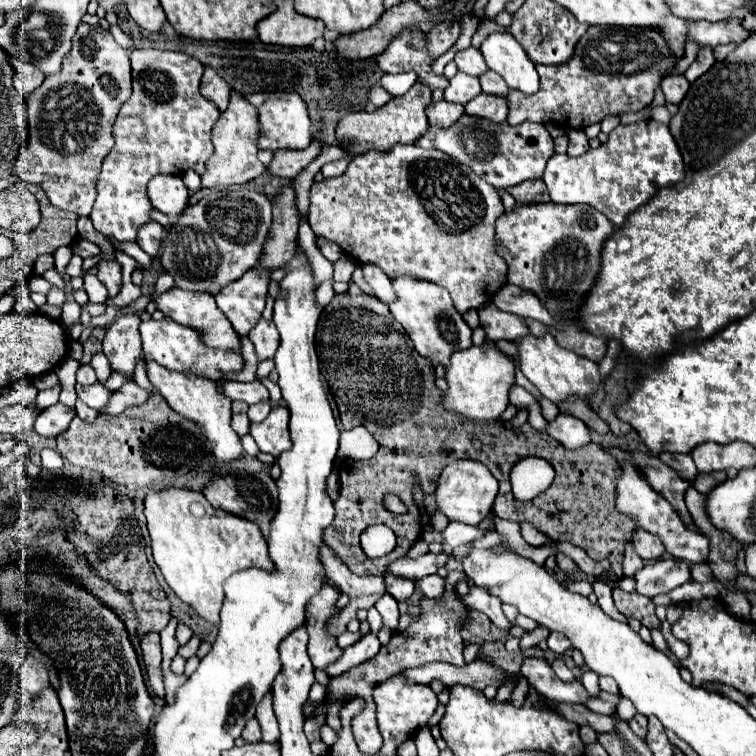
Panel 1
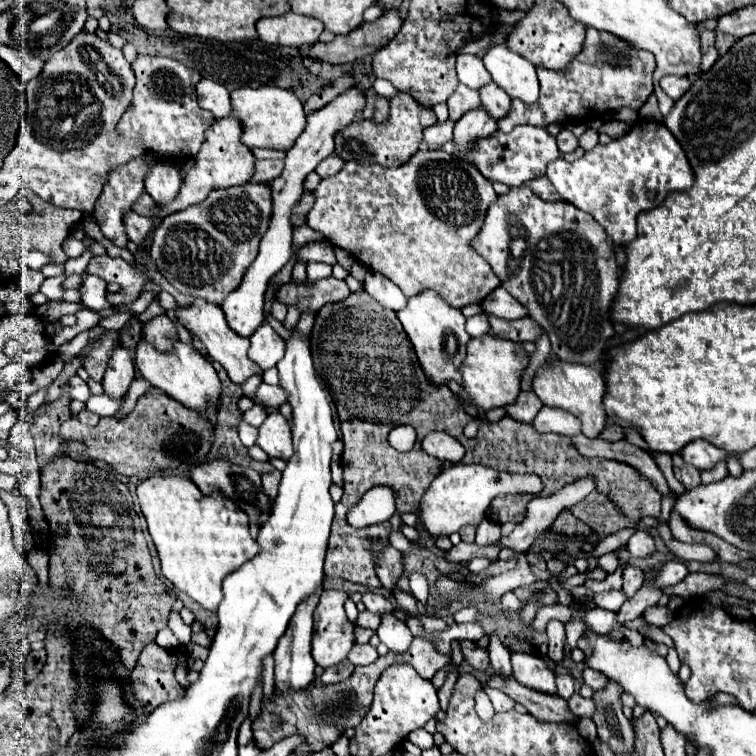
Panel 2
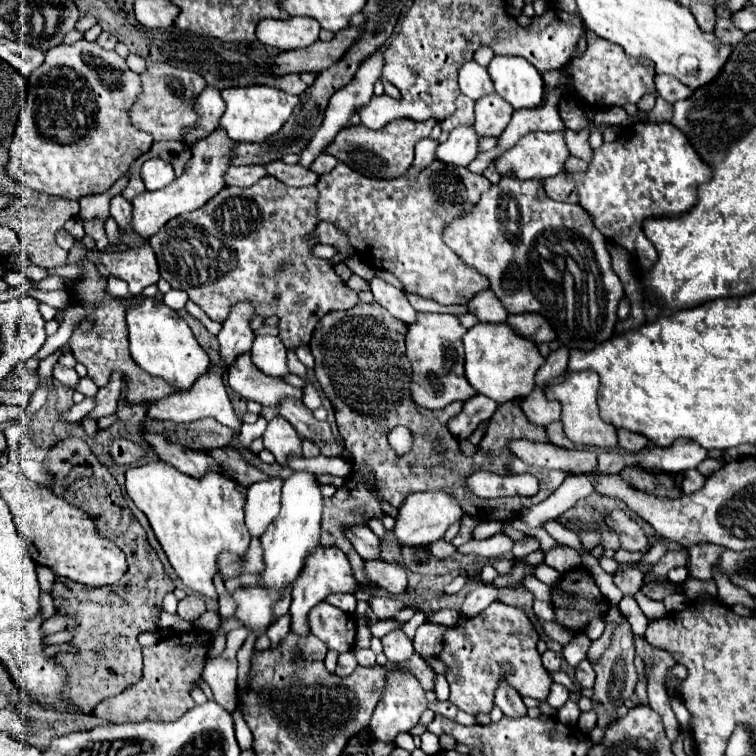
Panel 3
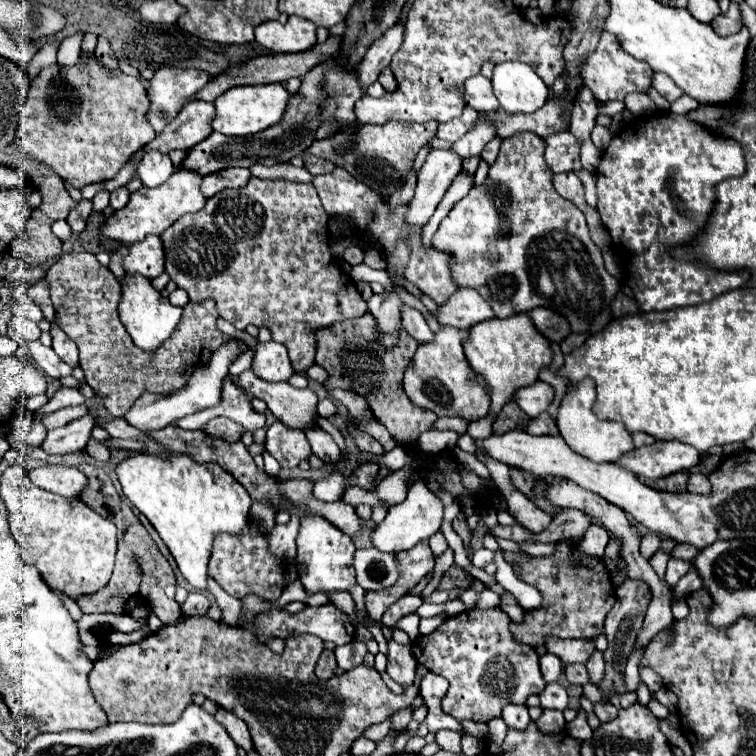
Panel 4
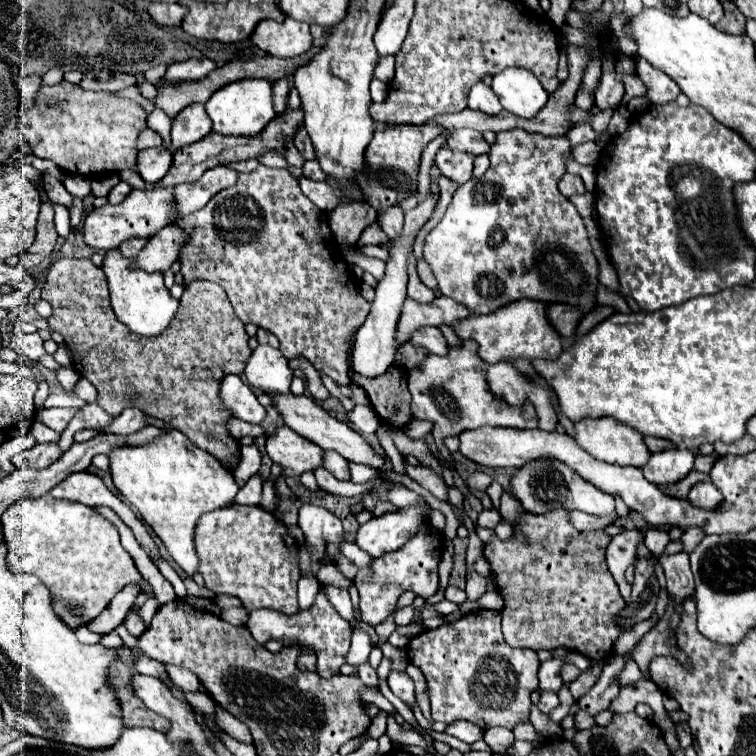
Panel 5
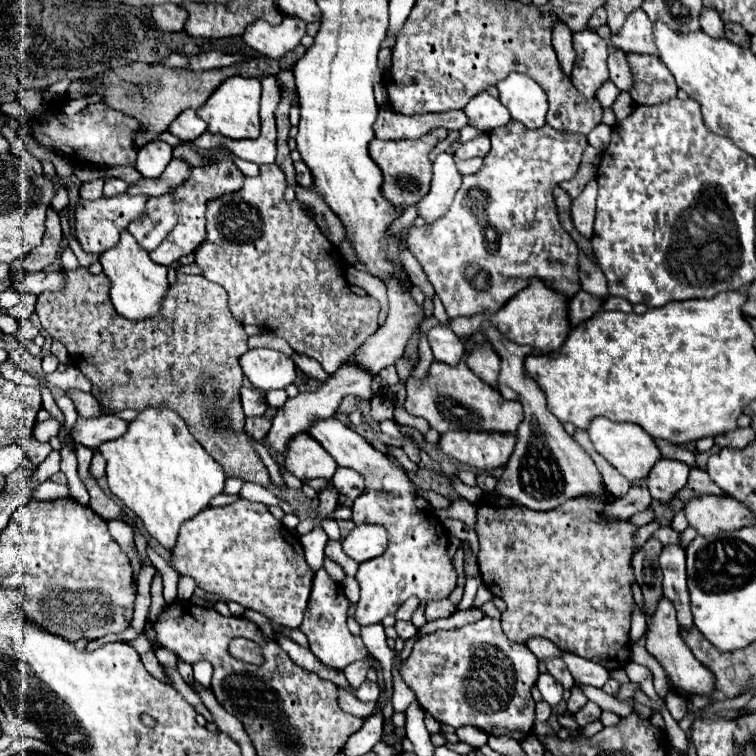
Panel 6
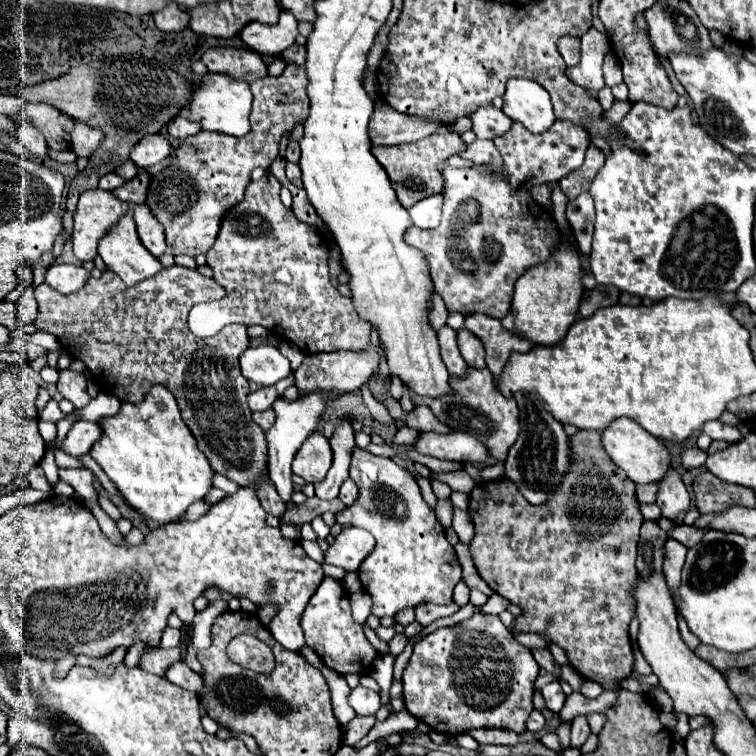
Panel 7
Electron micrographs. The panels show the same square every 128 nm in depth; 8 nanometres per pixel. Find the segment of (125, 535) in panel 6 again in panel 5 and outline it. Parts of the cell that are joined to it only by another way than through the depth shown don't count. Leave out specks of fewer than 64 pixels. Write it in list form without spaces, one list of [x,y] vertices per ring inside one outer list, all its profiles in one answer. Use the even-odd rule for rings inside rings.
[[[138,582],[134,584],[128,584],[124,590],[120,590],[114,600],[110,602],[110,606],[96,618],[96,622],[90,622],[88,628],[92,632],[98,632],[98,634],[108,634],[112,632],[116,626],[120,626],[120,622],[124,620],[124,616],[128,614],[128,610],[132,608],[136,596],[140,594],[142,586]]]

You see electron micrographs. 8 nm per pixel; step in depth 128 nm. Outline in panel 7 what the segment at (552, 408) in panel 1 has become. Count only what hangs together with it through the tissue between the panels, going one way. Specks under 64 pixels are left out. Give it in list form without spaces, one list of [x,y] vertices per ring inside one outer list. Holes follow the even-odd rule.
[[[556,120],[552,128],[542,134],[532,134],[522,124],[514,122],[510,132],[498,136],[494,142],[504,158],[504,170],[508,172],[508,176],[500,178],[490,170],[486,170],[484,166],[472,166],[472,168],[446,166],[444,168],[446,194],[444,194],[440,226],[434,230],[420,230],[412,226],[406,232],[406,242],[424,252],[430,264],[436,294],[442,296],[450,312],[462,312],[464,316],[472,312],[482,312],[492,318],[504,318],[510,310],[510,300],[518,276],[524,274],[532,264],[548,260],[548,254],[558,244],[558,226],[552,220],[552,214],[548,214],[542,206],[534,202],[534,198],[530,196],[530,188],[542,182],[556,182],[574,168],[580,168],[586,148],[590,144],[590,136],[580,124],[572,124],[570,120]]]

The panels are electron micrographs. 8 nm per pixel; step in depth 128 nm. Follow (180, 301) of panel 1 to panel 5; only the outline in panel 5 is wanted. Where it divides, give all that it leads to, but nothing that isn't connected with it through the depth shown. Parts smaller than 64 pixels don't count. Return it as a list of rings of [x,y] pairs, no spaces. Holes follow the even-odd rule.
[[[288,394],[288,396],[272,396],[274,398],[274,408],[282,414],[286,426],[290,426],[294,432],[302,434],[304,438],[308,438],[310,442],[318,444],[320,448],[324,450],[332,450],[332,452],[338,452],[342,458],[346,458],[348,462],[356,462],[356,464],[368,464],[372,468],[380,468],[384,466],[384,458],[378,456],[370,444],[362,438],[362,434],[354,432],[348,424],[336,420],[334,416],[330,416],[320,404],[316,404],[312,398],[308,396],[294,396],[294,394]]]

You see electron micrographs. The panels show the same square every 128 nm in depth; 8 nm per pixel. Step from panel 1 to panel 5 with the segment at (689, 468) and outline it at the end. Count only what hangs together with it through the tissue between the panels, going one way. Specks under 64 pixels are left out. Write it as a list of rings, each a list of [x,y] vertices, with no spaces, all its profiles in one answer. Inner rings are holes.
[[[700,482],[696,484],[690,494],[688,494],[688,502],[694,508],[702,508],[702,510],[714,510],[718,508],[718,504],[722,504],[722,496],[716,490],[716,486],[712,482]]]

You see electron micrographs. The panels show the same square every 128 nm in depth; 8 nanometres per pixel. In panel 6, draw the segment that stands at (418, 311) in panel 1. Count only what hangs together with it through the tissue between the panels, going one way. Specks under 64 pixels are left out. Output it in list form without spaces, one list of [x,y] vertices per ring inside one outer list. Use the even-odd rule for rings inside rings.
[[[466,356],[460,360],[458,366],[432,362],[428,376],[422,380],[408,378],[406,388],[408,388],[408,398],[406,398],[404,408],[412,416],[426,418],[428,424],[440,434],[448,430],[478,430],[478,432],[512,434],[516,432],[520,420],[524,418],[520,404],[506,402],[498,390],[488,386],[468,368]]]

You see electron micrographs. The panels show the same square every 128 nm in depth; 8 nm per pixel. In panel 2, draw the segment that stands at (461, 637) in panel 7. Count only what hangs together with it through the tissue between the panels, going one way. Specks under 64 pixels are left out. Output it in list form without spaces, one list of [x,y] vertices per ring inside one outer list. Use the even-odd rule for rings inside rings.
[[[460,640],[460,648],[464,650],[464,660],[466,664],[472,668],[472,670],[478,670],[478,672],[486,672],[490,660],[488,660],[488,650],[480,648],[476,642],[470,642],[470,640]],[[512,652],[512,670],[514,678],[532,690],[546,692],[546,694],[556,694],[556,684],[554,684],[554,674],[548,670],[546,662],[538,658],[536,654],[528,652]]]

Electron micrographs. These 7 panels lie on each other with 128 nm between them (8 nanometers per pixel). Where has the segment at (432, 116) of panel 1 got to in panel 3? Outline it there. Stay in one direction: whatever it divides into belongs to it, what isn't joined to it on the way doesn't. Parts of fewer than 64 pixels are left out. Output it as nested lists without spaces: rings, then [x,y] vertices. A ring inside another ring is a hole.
[[[430,138],[420,140],[420,142],[416,144],[416,156],[414,156],[414,162],[412,162],[412,166],[408,168],[408,174],[406,174],[406,178],[408,178],[410,182],[414,182],[414,180],[418,178],[418,174],[434,160],[436,146],[438,146],[438,142],[430,140]]]

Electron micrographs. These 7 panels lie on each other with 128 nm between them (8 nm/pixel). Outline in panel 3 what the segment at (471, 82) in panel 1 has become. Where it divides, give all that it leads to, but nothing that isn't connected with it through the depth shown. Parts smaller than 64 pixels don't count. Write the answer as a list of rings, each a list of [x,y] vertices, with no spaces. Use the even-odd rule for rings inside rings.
[[[460,94],[456,100],[456,112],[450,118],[442,120],[440,128],[442,128],[442,132],[452,132],[458,126],[472,124],[472,120],[474,120],[474,102],[468,100],[468,96]]]

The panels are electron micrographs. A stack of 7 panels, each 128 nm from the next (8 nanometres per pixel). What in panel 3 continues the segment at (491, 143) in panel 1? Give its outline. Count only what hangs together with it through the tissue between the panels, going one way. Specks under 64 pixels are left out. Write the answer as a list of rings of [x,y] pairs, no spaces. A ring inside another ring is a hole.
[[[530,132],[524,138],[520,138],[520,142],[506,152],[504,156],[500,156],[496,160],[496,168],[500,174],[516,174],[522,180],[528,178],[548,178],[548,176],[556,176],[558,172],[564,170],[564,162],[570,158],[568,146],[564,142],[564,132]]]

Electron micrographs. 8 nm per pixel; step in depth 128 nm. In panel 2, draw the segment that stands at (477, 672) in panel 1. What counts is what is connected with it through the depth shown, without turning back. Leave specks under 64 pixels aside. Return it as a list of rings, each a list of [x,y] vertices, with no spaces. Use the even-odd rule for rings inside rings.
[[[490,676],[486,682],[490,688],[498,688],[504,694],[512,696],[516,702],[528,708],[528,712],[538,718],[540,722],[574,722],[576,718],[568,710],[568,702],[562,700],[556,694],[544,694],[536,692],[532,688],[526,688],[518,684],[514,678],[512,680],[502,680],[498,676]]]

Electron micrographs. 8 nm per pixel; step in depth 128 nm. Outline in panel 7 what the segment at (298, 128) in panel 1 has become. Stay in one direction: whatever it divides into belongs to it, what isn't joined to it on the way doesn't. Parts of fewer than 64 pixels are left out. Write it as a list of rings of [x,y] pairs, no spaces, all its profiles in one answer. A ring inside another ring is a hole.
[[[206,74],[198,80],[192,90],[192,100],[188,104],[188,120],[200,122],[202,130],[222,132],[230,136],[244,136],[250,132],[250,108],[252,108],[252,92],[250,86],[242,80],[232,80],[224,74]]]

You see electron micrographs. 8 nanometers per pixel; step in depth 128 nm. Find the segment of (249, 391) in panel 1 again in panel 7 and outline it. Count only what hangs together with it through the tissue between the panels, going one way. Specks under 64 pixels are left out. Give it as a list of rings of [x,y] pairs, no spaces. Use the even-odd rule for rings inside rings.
[[[348,478],[348,480],[342,484],[338,498],[340,498],[340,502],[342,502],[344,506],[352,506],[352,504],[356,502],[356,498],[358,498],[358,488],[356,488],[354,480]]]

